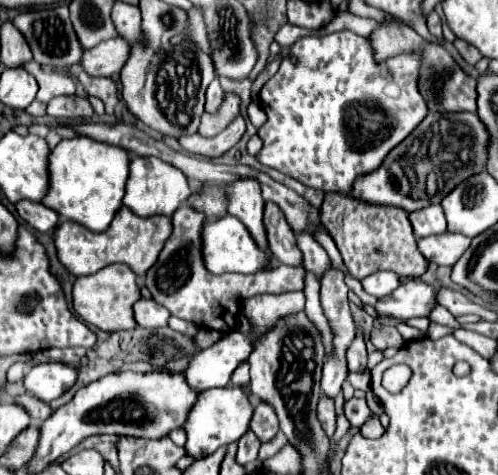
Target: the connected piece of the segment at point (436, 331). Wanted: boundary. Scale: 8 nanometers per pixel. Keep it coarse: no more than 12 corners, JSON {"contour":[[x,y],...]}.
{"contour":[[430,322],[426,336],[436,338],[448,336],[454,332],[450,326]]}

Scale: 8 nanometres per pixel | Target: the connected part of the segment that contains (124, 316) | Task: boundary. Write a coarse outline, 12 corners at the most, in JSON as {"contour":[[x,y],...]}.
{"contour":[[126,264],[80,276],[74,310],[104,332],[136,328]]}

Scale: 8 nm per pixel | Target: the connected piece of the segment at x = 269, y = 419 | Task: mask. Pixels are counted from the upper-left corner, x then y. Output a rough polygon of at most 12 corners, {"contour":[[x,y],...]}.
{"contour":[[260,402],[252,418],[252,432],[268,442],[278,432],[274,410]]}

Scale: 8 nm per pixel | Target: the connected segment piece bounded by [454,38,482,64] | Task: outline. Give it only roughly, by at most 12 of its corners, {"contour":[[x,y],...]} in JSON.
{"contour":[[456,38],[454,46],[468,64],[482,58],[472,44]]}

